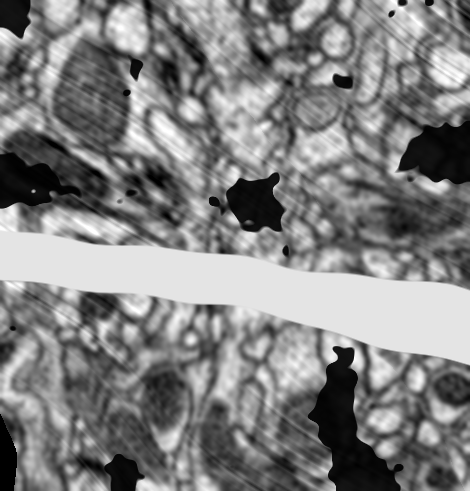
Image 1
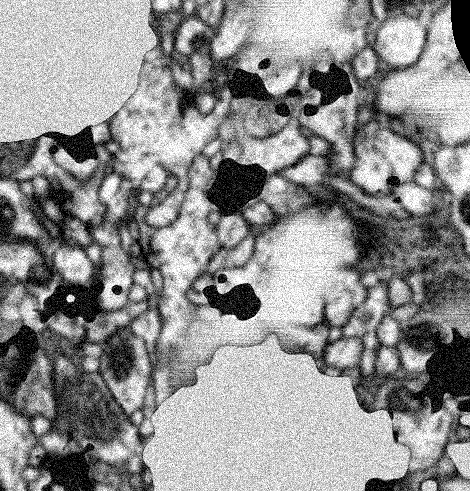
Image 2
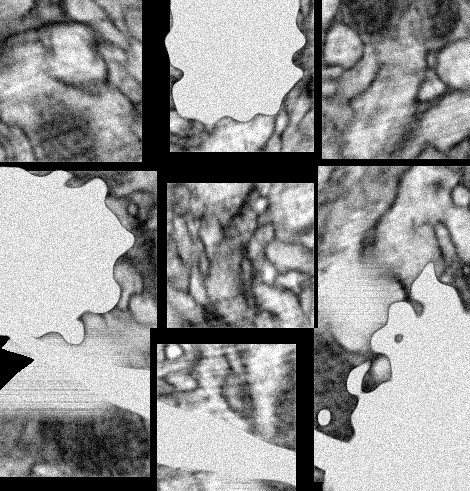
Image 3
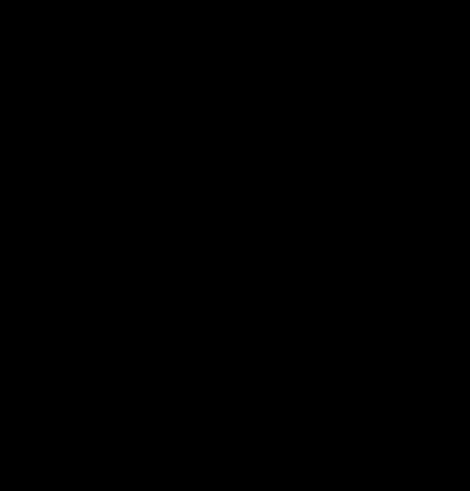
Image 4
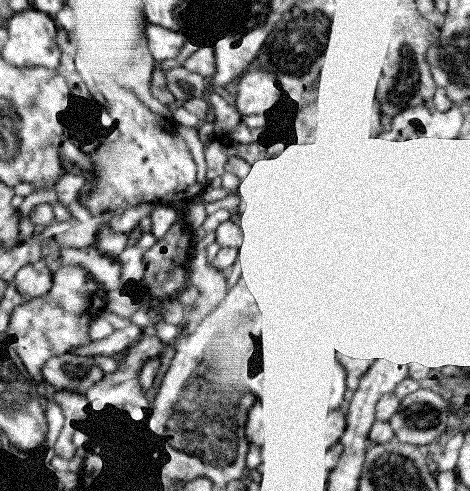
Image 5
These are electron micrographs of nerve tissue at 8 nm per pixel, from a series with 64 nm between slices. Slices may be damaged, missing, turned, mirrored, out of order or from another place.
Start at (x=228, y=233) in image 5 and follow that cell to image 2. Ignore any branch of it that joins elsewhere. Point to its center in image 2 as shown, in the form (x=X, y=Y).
(x=287, y=198)

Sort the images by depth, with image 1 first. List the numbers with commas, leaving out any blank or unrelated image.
1, 2, 3, 5

